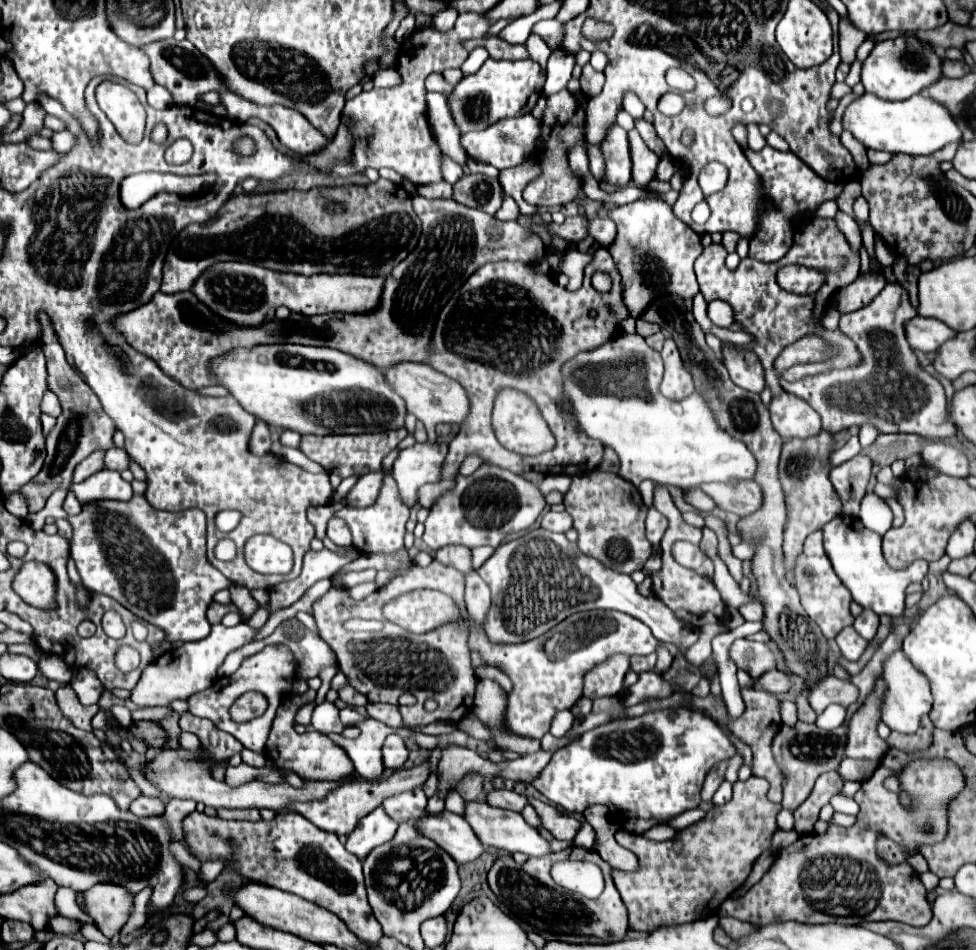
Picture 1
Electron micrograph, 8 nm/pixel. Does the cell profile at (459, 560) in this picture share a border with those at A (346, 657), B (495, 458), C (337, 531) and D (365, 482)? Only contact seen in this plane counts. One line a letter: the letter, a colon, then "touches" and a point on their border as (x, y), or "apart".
A: touches (449, 566)
B: apart
C: apart
D: apart

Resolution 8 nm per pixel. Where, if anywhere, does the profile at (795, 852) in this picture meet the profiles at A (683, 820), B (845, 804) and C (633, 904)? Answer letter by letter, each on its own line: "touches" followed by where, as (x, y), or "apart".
A: apart
B: touches (857, 805)
C: touches (723, 902)

